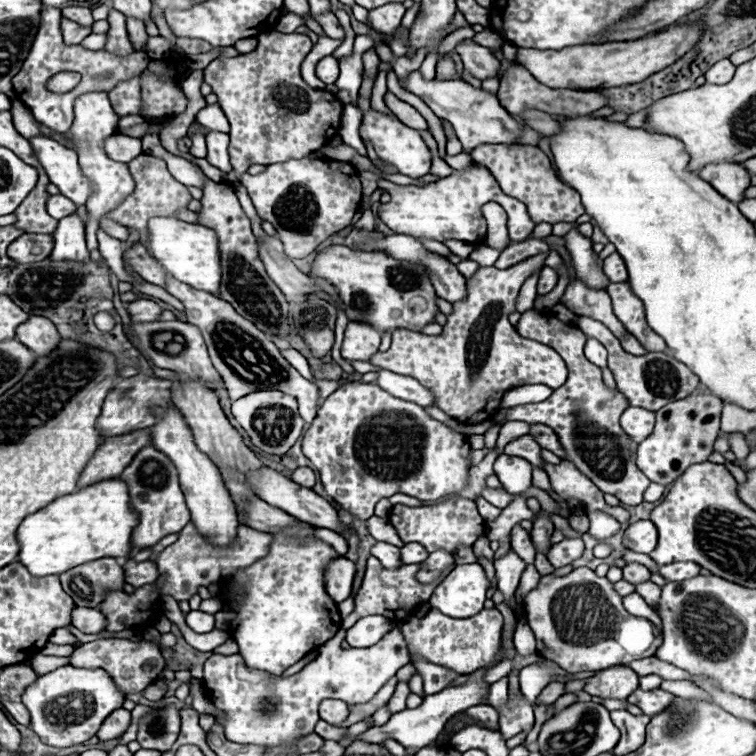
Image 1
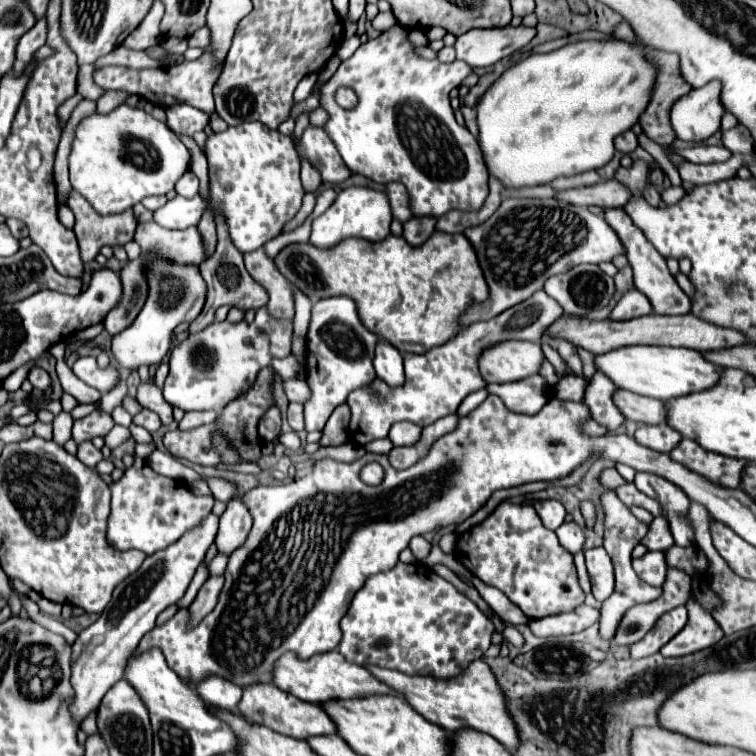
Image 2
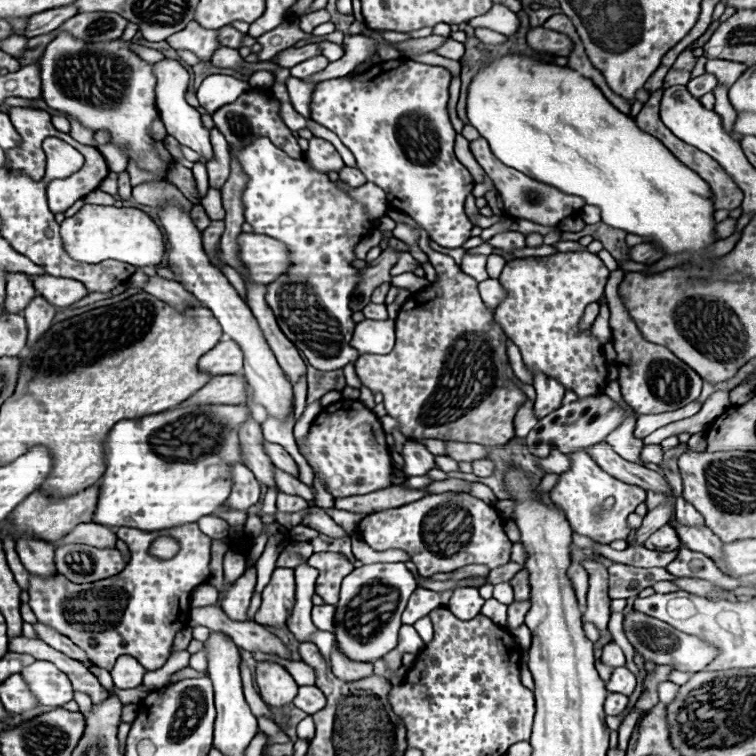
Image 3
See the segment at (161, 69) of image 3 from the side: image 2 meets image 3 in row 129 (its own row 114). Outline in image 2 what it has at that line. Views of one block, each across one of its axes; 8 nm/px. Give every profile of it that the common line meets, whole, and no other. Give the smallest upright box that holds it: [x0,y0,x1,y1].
[166,104,208,136]

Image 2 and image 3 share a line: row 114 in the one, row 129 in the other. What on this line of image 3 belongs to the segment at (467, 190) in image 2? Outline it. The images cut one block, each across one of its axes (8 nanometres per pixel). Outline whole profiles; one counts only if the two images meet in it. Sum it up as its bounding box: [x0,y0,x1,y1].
[310,60,474,248]

